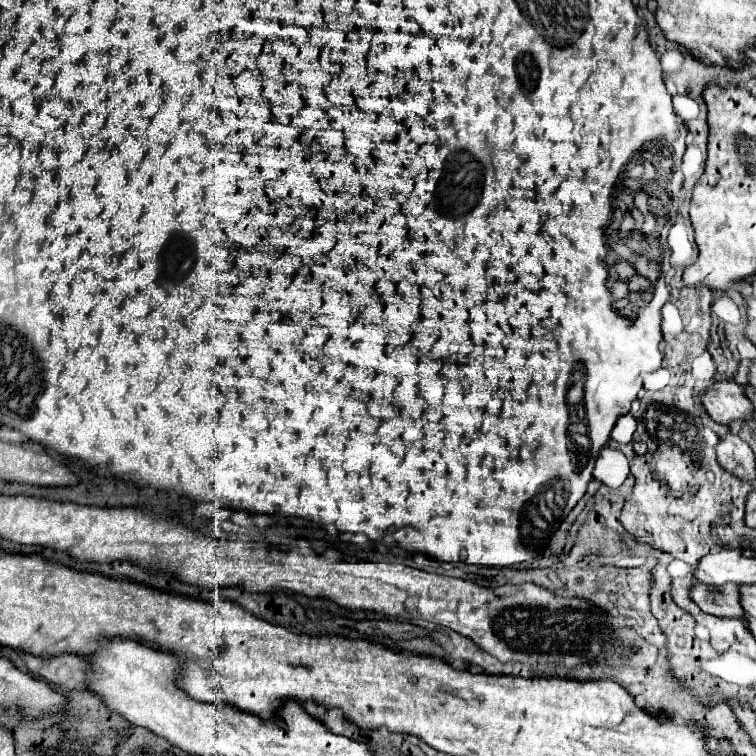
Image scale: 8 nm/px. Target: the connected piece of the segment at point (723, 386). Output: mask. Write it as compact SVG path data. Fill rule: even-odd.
M734 379L720 381L710 385L704 395L700 397L706 413L716 423L732 423L732 421L744 421L744 417L750 417L754 407L744 395L742 385L738 385Z

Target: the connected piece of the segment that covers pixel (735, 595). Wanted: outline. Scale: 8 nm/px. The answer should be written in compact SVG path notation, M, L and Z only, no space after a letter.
M694 583L690 587L690 597L696 601L696 605L712 615L724 615L742 619L742 607L740 607L740 593L734 583L726 583L722 587L712 587L704 583Z

